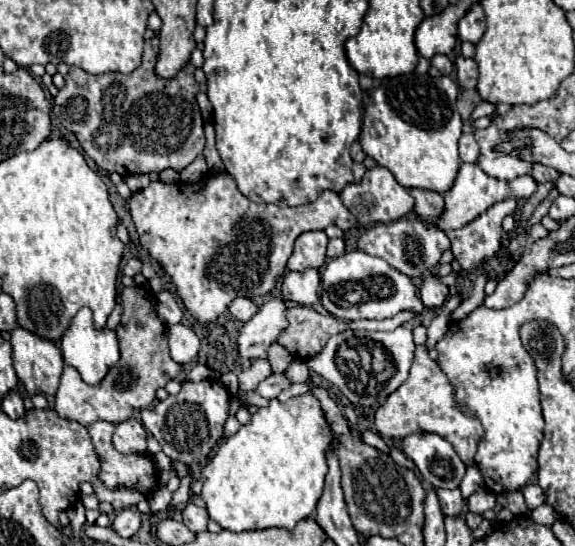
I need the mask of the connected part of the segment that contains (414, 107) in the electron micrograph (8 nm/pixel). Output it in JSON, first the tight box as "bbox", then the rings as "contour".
{"bbox":[359,73,463,193],"contour":[[[409,73],[377,81],[359,137],[363,151],[379,165],[391,169],[407,189],[447,193],[461,165],[457,141],[463,123],[455,109],[457,93],[459,87],[447,75],[433,79],[429,75]]]}

